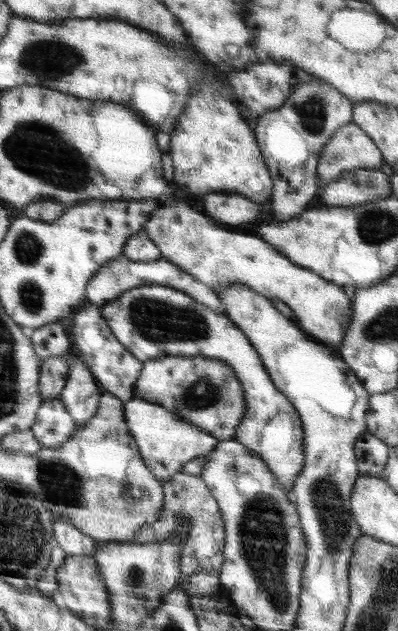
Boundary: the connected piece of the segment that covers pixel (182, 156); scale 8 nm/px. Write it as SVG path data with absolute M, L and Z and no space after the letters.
M198 86L169 136L173 183L177 187L184 186L192 194L236 192L265 208L264 202L268 202L272 194L272 176L256 144L254 130L242 120L234 103L226 102L222 94L211 88Z

